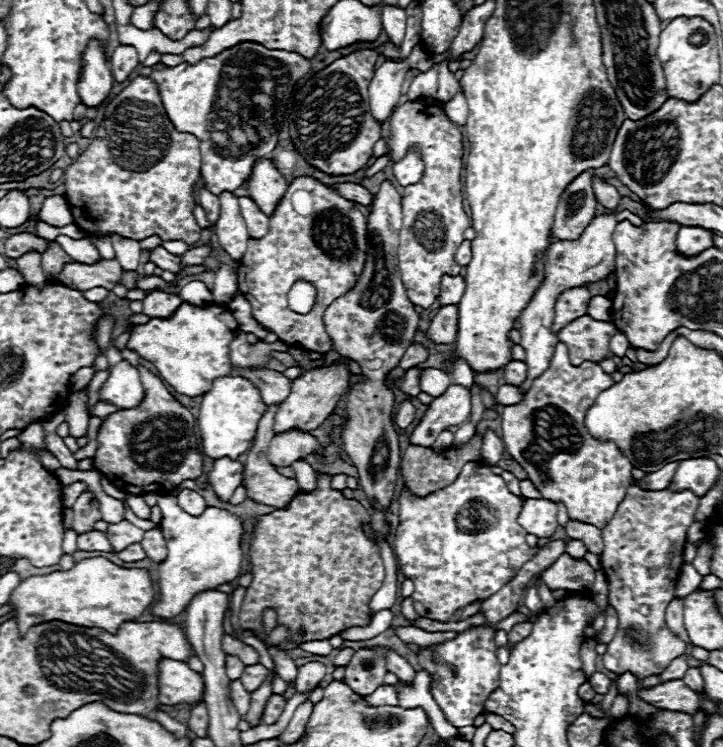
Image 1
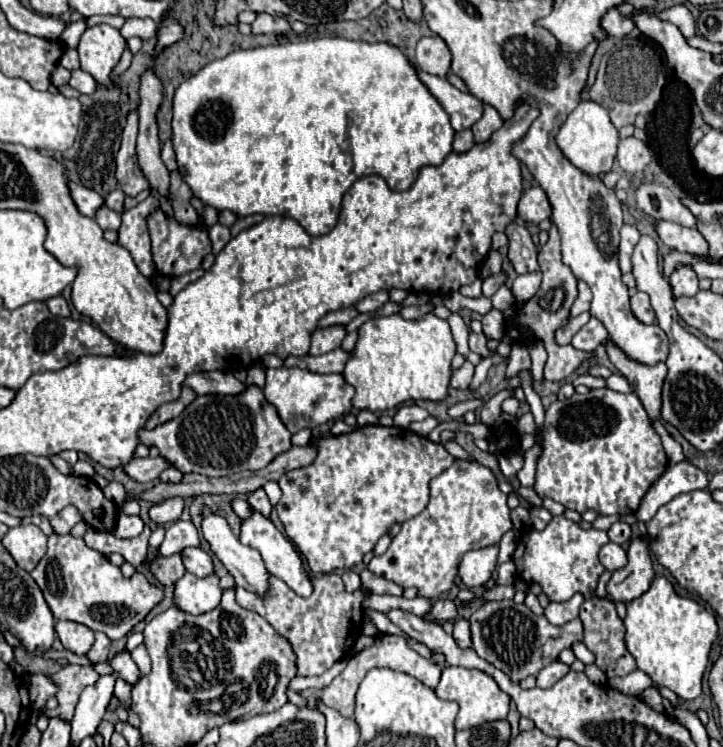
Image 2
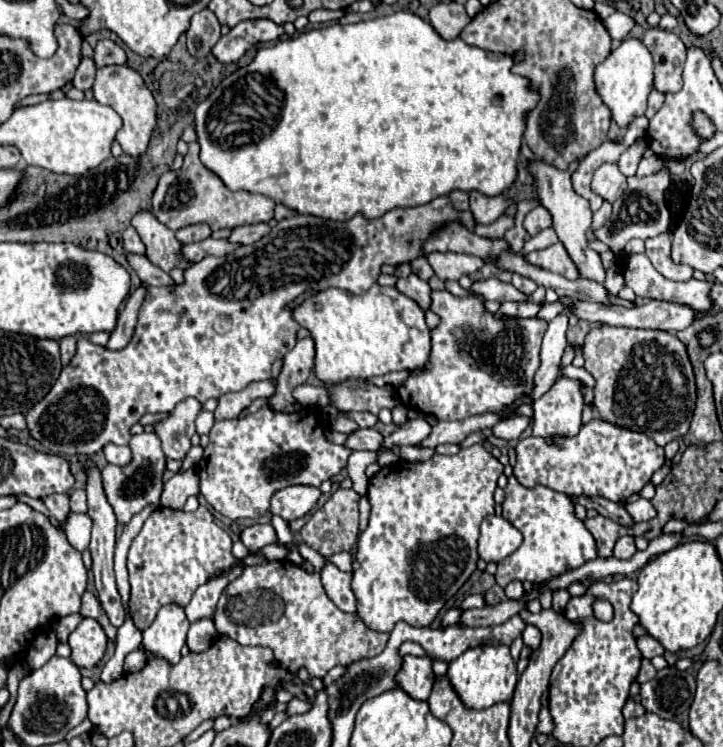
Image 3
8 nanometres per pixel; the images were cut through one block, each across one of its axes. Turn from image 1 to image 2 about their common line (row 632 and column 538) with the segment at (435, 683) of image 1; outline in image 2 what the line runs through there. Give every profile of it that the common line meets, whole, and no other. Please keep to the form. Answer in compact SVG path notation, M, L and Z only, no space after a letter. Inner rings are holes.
M602 388L590 390L588 394L574 394L564 402L556 400L550 404L546 410L542 456L536 466L534 490L540 498L552 498L580 514L586 510L598 510L602 516L634 514L648 488L664 474L666 468L666 452L640 398L636 394L620 394L610 388Z

